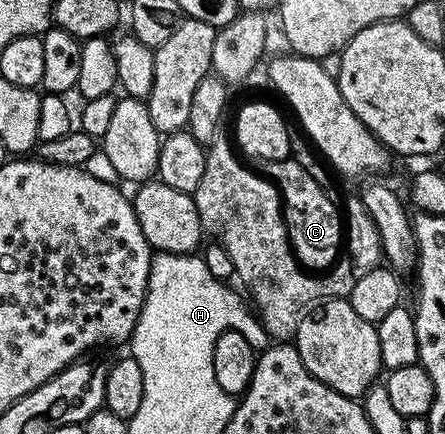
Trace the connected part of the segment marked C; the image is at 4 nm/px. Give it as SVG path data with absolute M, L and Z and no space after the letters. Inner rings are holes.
M293 157L271 162L265 167L265 177L278 187L282 200L282 219L286 222L286 234L290 237L290 249L294 257L306 268L329 267L339 257L344 246L344 218L339 207L334 206L326 190Z

